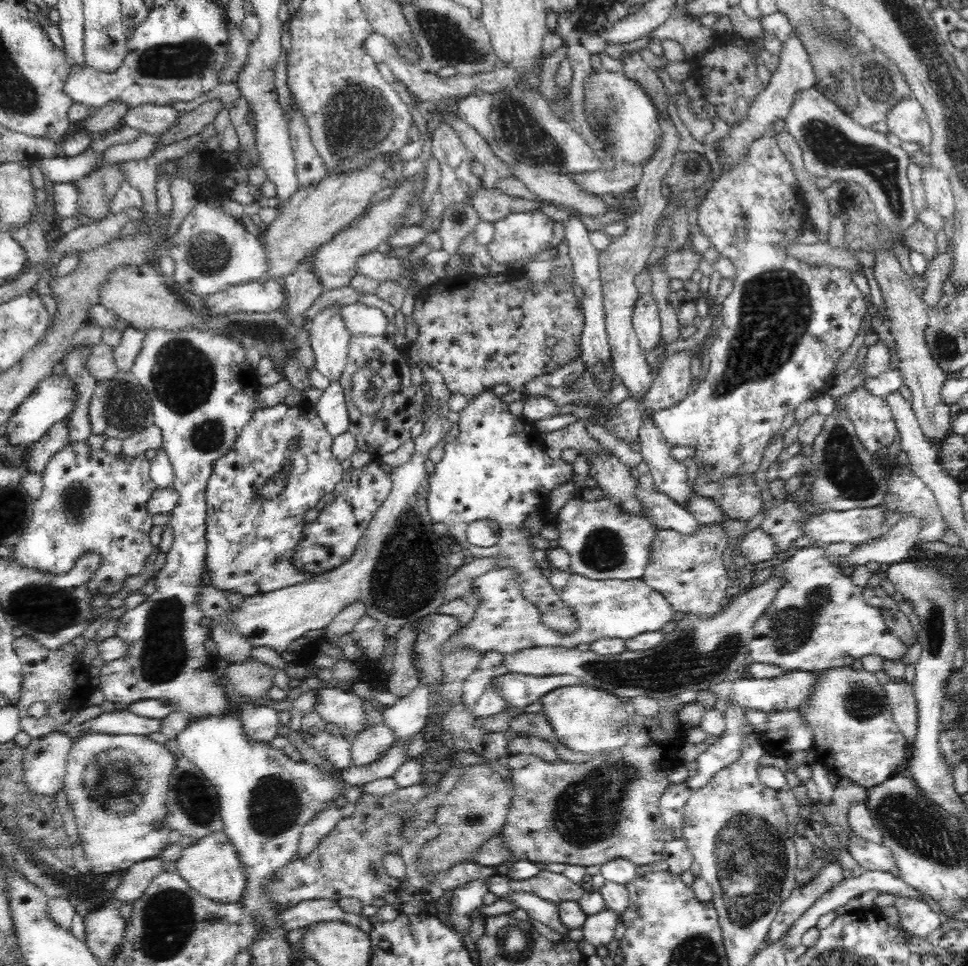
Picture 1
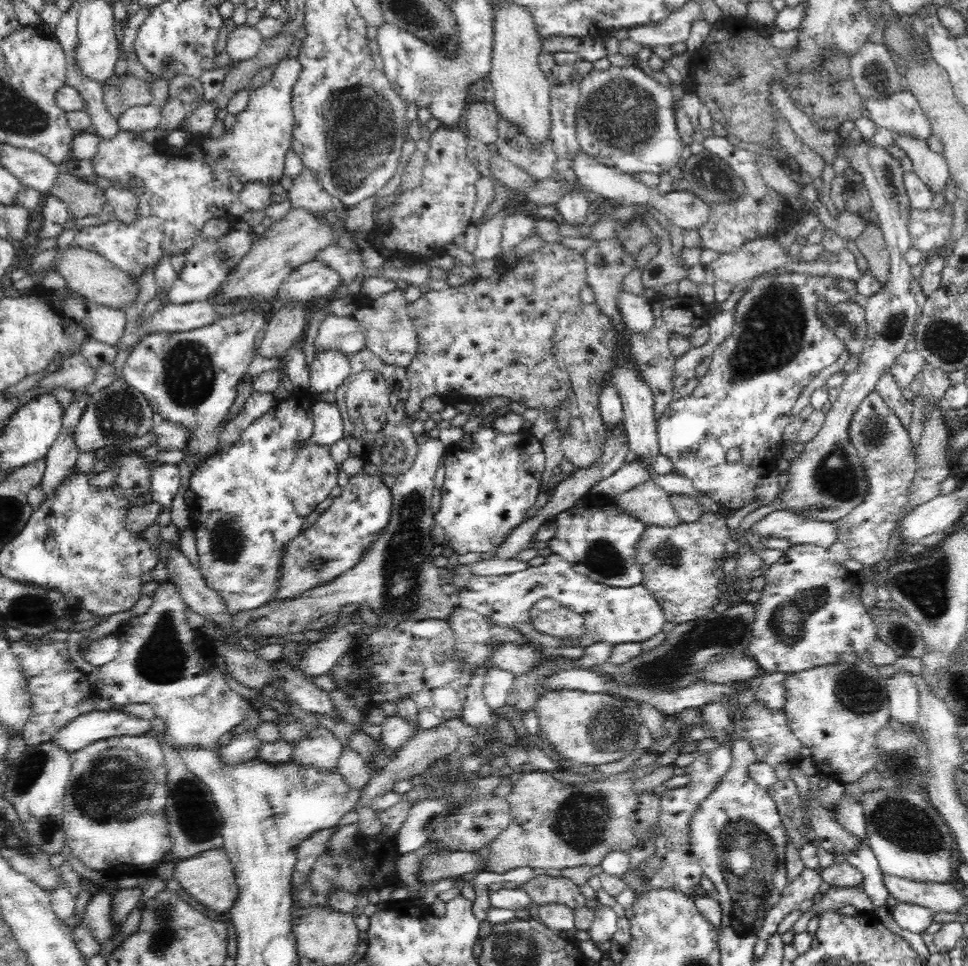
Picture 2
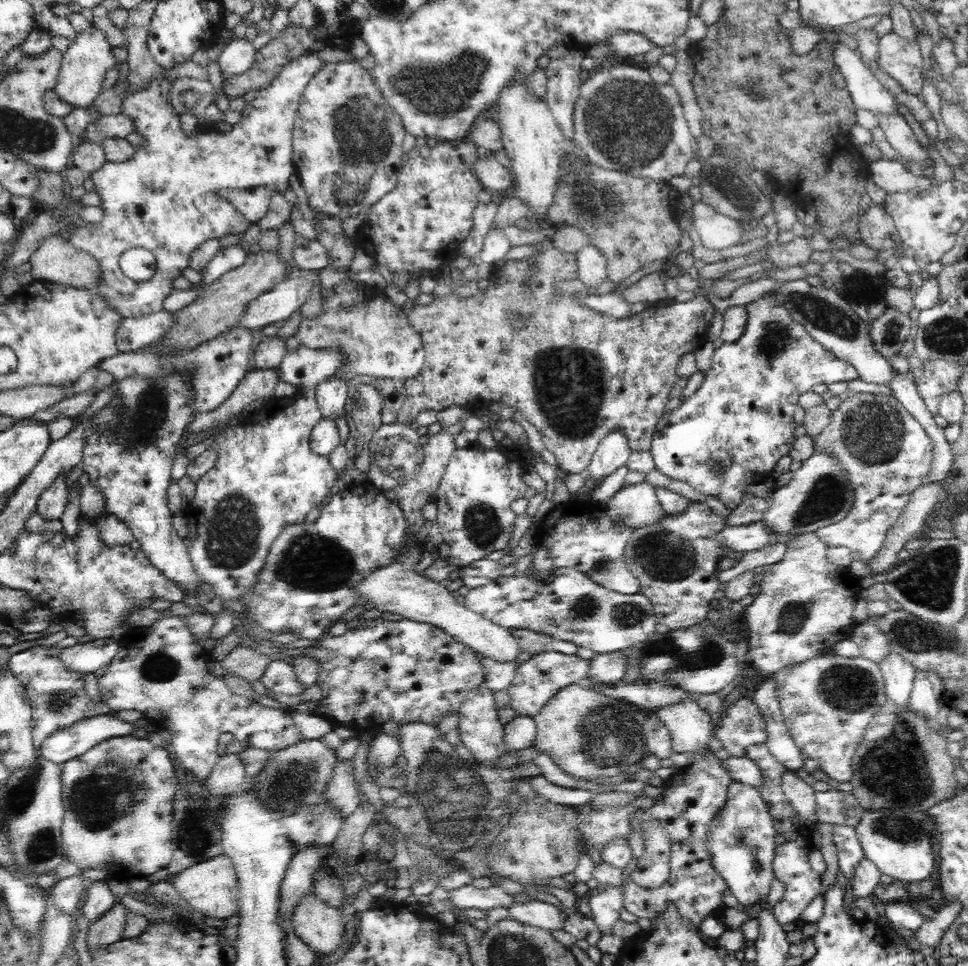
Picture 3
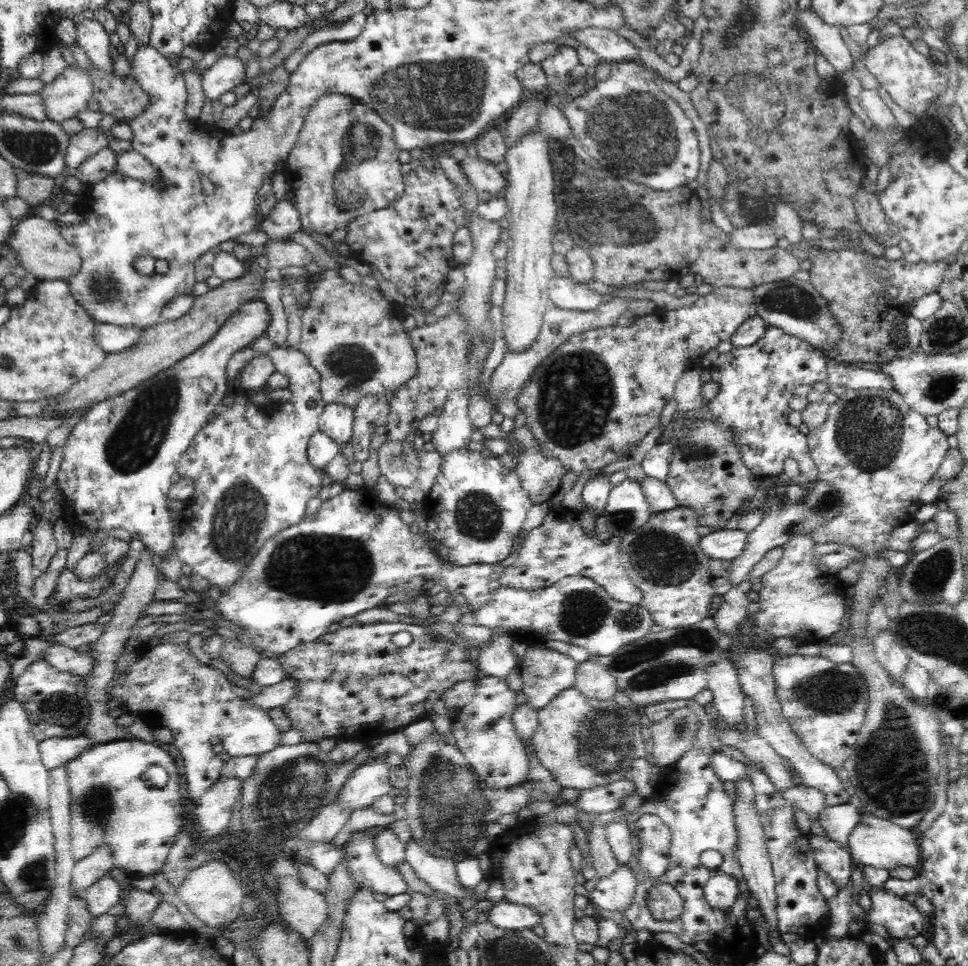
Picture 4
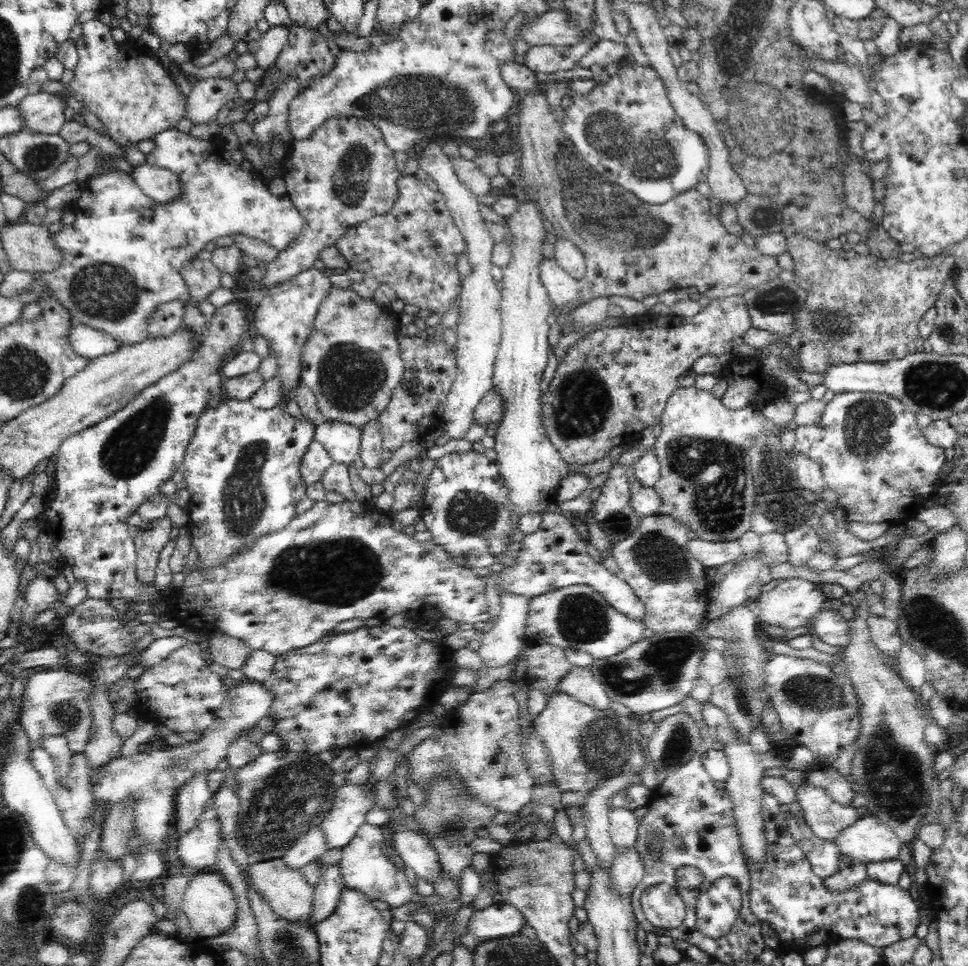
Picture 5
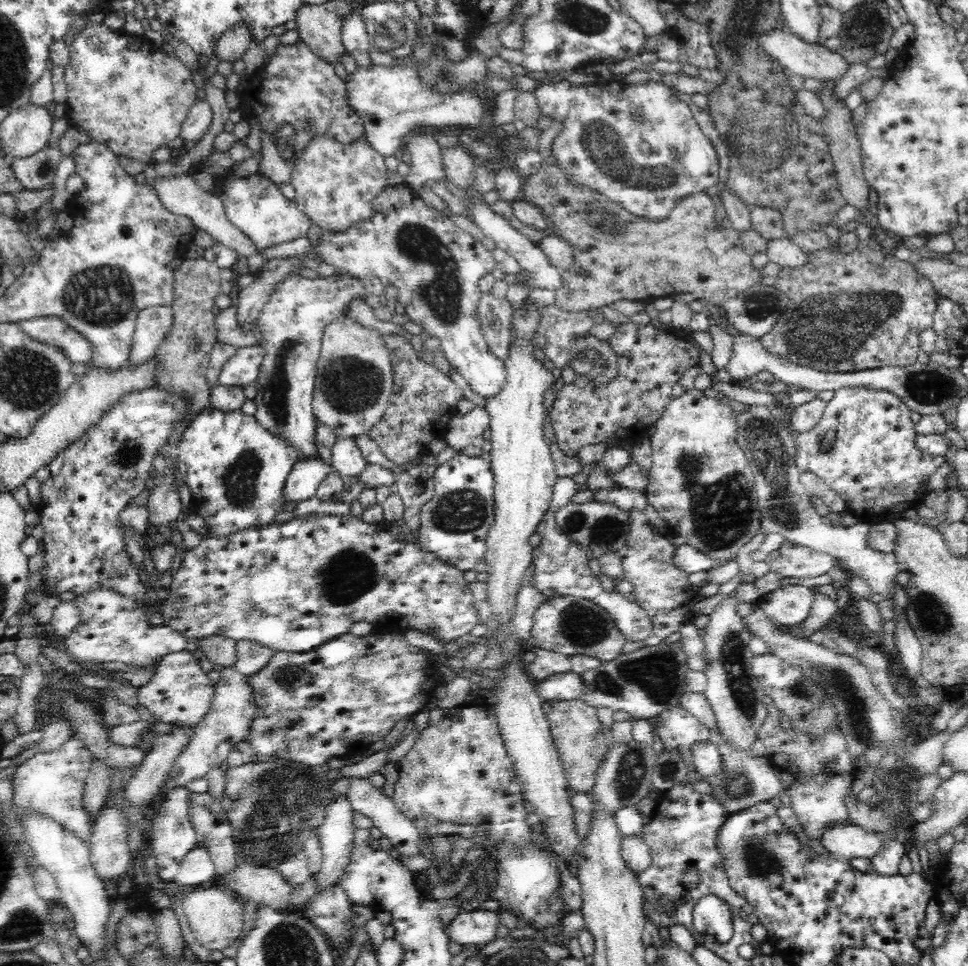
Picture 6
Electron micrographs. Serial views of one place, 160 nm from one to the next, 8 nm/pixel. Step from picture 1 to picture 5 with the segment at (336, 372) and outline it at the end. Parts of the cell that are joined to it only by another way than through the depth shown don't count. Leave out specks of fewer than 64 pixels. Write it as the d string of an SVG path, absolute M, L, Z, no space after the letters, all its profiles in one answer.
M326 420L315 430L314 439L324 445L334 463L349 467L359 456L361 431L349 424Z

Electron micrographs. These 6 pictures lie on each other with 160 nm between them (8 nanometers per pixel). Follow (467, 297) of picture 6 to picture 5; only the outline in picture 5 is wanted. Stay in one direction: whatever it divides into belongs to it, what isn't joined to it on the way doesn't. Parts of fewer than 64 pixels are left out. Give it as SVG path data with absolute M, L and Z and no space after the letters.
M414 173L401 175L398 180L398 196L386 214L349 228L334 245L347 260L349 268L372 274L380 284L389 284L397 298L404 300L405 304L416 304L434 312L446 312L450 308L450 302L460 294L460 274L456 270L456 258L458 254L467 254L466 241L454 222L444 194L430 190Z

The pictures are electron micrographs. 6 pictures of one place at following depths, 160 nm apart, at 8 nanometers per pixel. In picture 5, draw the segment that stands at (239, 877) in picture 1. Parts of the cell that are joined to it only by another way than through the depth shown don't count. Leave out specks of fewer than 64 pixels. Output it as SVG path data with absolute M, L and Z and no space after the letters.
M211 869L192 875L185 888L181 910L197 933L198 941L205 942L208 938L226 934L233 927L233 922L237 919L237 900L224 877L216 869Z

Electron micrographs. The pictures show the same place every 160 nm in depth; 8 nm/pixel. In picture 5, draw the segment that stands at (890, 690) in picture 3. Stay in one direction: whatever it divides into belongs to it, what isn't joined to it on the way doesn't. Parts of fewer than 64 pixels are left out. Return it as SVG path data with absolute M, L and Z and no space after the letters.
M871 614L867 626L871 639L879 651L895 660L903 642L897 631L897 621Z

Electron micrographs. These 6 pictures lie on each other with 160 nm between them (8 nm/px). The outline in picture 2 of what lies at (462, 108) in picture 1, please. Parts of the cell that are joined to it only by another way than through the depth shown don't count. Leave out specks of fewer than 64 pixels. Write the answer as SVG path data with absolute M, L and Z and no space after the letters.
M482 101L470 103L466 110L466 121L463 125L464 134L472 138L490 144L498 138L498 120L500 114L493 103Z

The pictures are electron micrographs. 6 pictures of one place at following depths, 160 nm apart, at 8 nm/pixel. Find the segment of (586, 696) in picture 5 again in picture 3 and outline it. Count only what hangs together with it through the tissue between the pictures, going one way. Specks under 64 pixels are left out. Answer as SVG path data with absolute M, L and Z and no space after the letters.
M622 651L596 654L592 658L591 670L586 678L593 680L593 684L618 684L627 672L629 661Z

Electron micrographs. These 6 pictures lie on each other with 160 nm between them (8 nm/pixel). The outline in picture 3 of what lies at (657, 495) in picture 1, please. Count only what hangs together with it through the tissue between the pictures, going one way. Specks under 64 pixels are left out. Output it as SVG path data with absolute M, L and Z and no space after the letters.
M646 481L632 486L622 486L604 509L612 521L633 530L657 524L666 515L658 502L656 487Z

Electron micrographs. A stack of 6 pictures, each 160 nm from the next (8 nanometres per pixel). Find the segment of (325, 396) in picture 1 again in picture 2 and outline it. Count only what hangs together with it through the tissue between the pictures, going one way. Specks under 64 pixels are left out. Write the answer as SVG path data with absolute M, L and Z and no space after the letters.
M317 400L314 403L314 434L311 442L314 446L332 446L337 440L344 437L344 419L336 402Z

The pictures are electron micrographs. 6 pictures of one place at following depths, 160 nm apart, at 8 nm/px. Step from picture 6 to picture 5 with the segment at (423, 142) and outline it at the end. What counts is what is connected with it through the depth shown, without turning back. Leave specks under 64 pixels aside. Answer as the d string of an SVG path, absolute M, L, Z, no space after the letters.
M437 141L430 142L418 159L419 168L424 170L428 176L433 178L438 185L439 191L444 194L445 202L452 211L452 216L456 226L460 229L467 246L468 262L472 267L472 272L463 278L461 307L457 319L458 330L456 330L457 341L457 375L453 386L445 400L445 407L441 414L441 425L445 434L450 438L464 438L467 430L472 424L472 412L480 402L485 392L491 390L491 381L493 380L493 368L497 357L497 352L501 342L501 291L496 287L496 281L492 277L492 250L495 242L486 229L486 223L480 213L480 198L476 197L456 176L456 171L452 166L452 159L443 151L443 148Z

